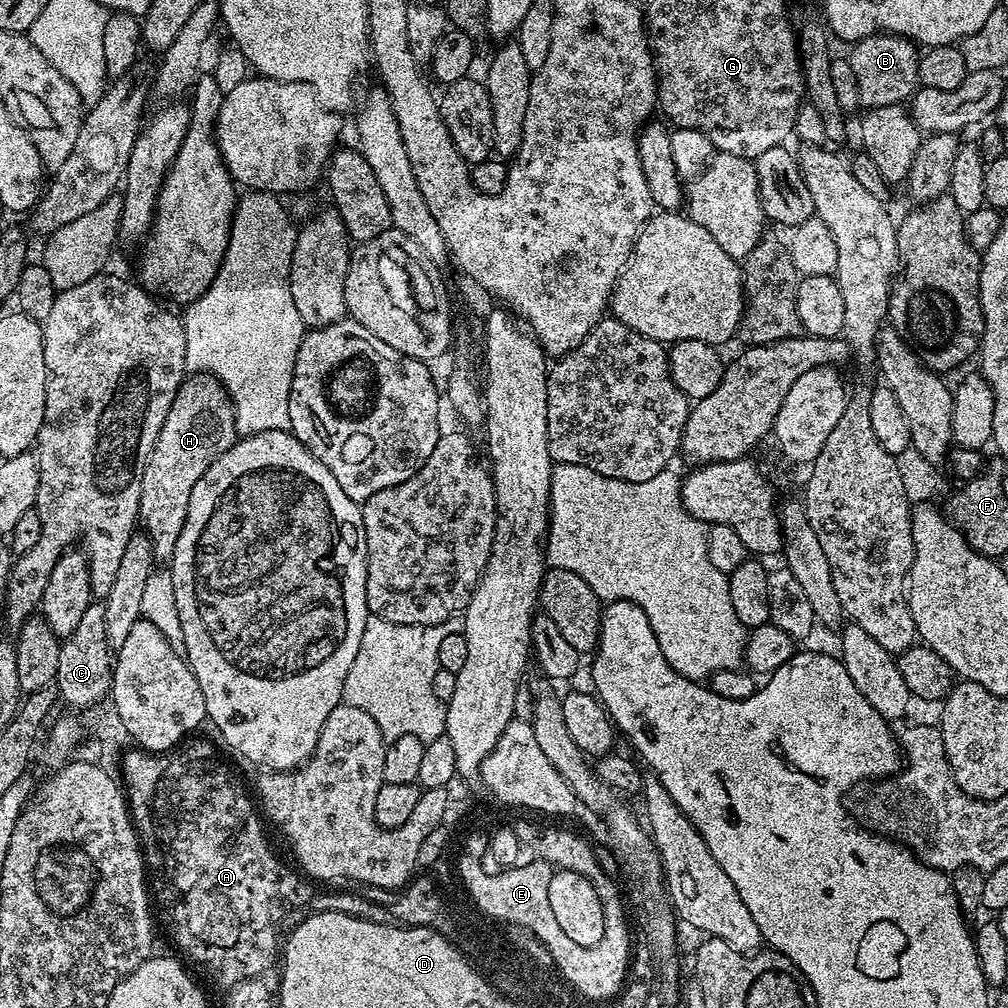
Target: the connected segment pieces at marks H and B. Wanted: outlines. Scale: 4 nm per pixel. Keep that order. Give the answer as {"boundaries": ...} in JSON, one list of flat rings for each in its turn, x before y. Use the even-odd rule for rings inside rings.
{"boundaries":[[[206,372,185,375,142,470,139,523,144,535,150,538,157,561,171,561,178,534,186,526,186,510,190,510,194,485,237,439,236,412,224,385]],[[879,31,855,41,851,48,852,53,847,53,846,59,850,62,850,70,854,70,860,103,865,109,911,101,920,78,920,56,913,41,906,36,895,36,893,32]]]}

